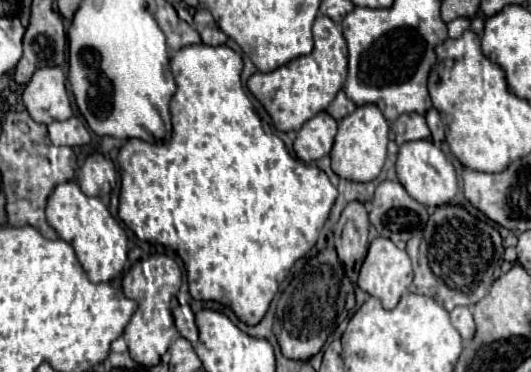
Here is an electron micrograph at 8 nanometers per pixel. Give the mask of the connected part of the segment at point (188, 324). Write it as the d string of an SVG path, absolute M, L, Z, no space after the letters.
M189 305L178 306L175 309L172 314L174 314L174 322L176 322L178 332L194 345L199 338L198 328L195 323L195 314L188 312L189 310L191 311Z

